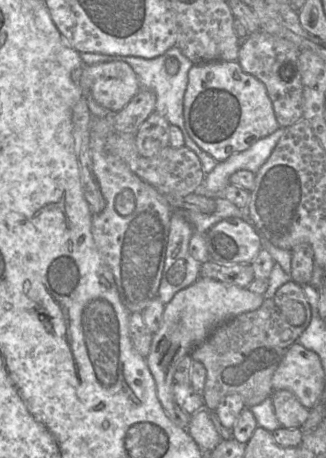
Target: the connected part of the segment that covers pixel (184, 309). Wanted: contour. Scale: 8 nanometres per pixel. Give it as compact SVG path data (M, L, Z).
M200 278L177 292L165 305L162 321L153 334L146 362L154 378L157 397L164 412L176 426L187 429L190 420L190 414L180 408L173 396L173 375L178 361L189 355L217 326L239 314L258 309L264 300L263 295L253 293L247 288L225 284L211 278Z

